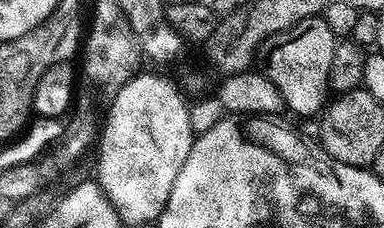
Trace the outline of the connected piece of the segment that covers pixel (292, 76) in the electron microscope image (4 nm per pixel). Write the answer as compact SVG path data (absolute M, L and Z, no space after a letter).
M311 16L265 38L258 45L256 66L261 74L272 80L272 84L276 84L276 92L280 92L287 111L317 115L327 103L329 68L335 45L336 36L332 28L328 28L325 17Z

